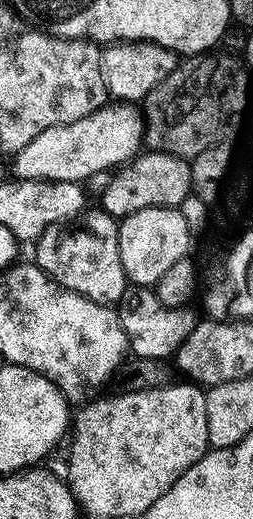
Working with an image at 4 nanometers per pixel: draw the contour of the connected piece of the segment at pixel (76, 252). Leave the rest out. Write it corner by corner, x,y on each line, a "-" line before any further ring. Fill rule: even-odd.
102,207
90,208
70,220
62,220
44,229
39,239
34,241
33,260
46,276
52,276
62,288
73,290
90,300
115,306
129,286
117,246
119,226
116,217
103,211

